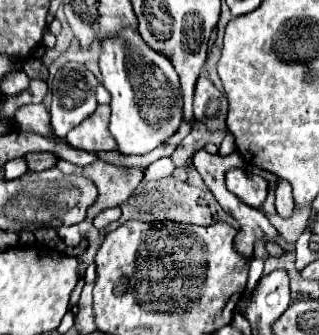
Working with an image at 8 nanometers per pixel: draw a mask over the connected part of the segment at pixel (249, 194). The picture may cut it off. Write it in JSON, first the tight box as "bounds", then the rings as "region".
{"bounds":[225,168,267,208],"region":[[[231,168],[225,174],[225,184],[229,192],[233,192],[241,202],[253,208],[259,208],[267,198],[267,182],[261,176],[251,174],[243,168]]]}

